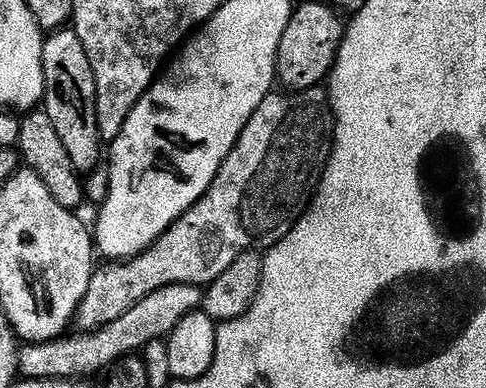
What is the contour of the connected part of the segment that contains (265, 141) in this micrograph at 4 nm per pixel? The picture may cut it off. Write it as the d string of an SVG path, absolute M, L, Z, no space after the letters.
M318 85L300 93L269 94L255 109L251 121L238 137L237 144L223 161L211 189L195 204L171 229L154 243L144 255L132 261L113 261L109 267L98 266L87 287L87 297L77 310L76 326L82 332L97 331L119 321L123 313L135 309L143 297L163 289L167 285L195 285L205 289L215 282L241 255L264 253L273 247L301 220L305 208L313 202L317 187L321 183L321 172L325 170L333 152L333 106L329 104L329 93L324 86Z

